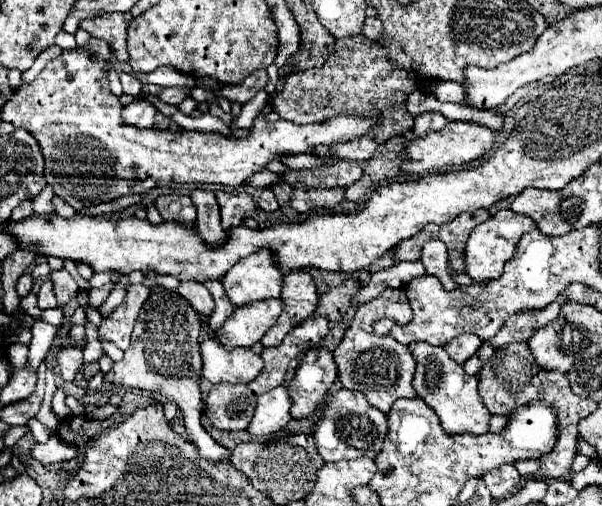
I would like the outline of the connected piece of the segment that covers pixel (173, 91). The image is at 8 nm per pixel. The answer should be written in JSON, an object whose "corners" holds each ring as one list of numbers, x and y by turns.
{"corners":[[164,88,158,96,163,102,170,105,179,105,186,97,183,88]]}

